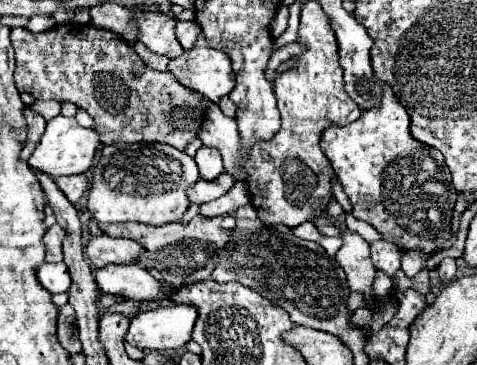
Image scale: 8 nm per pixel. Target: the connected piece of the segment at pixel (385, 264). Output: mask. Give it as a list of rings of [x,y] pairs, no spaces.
[[[374,241],[370,243],[370,251],[374,267],[384,271],[390,279],[394,279],[394,275],[400,271],[400,257],[402,257],[398,247],[388,241]]]

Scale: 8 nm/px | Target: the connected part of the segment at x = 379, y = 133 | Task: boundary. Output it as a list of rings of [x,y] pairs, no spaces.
[[[382,85],[380,103],[378,103],[376,107],[372,107],[372,109],[364,109],[362,115],[360,115],[356,121],[348,123],[348,125],[342,125],[342,127],[330,123],[330,125],[324,129],[324,133],[322,133],[322,151],[324,151],[324,155],[330,159],[332,169],[334,169],[334,173],[336,173],[338,181],[342,183],[344,193],[348,195],[348,199],[350,199],[350,203],[352,203],[352,215],[354,215],[356,219],[370,223],[370,225],[372,225],[376,231],[380,231],[386,239],[396,239],[394,243],[396,243],[398,247],[404,247],[404,249],[422,249],[422,251],[428,253],[428,255],[434,253],[434,251],[442,251],[442,249],[444,249],[444,245],[446,245],[446,241],[448,241],[448,237],[450,237],[450,219],[452,219],[452,209],[454,209],[454,203],[456,203],[456,189],[452,189],[450,171],[448,171],[448,167],[446,167],[444,157],[442,157],[434,147],[428,147],[428,145],[424,145],[424,143],[420,143],[420,141],[416,141],[416,139],[412,137],[412,133],[410,133],[410,117],[408,117],[408,113],[406,113],[406,109],[404,109],[404,107],[398,103],[398,99],[394,97],[390,85]]]

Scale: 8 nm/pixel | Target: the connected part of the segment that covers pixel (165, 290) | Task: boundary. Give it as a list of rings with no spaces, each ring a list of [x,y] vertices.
[[[136,263],[130,265],[106,265],[96,273],[98,289],[112,295],[122,295],[134,301],[158,301],[176,295],[176,287],[156,281],[146,269]]]

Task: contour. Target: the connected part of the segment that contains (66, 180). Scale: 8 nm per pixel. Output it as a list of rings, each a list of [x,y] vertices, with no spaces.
[[[66,175],[66,177],[56,177],[60,189],[64,191],[64,195],[76,203],[78,199],[82,199],[88,193],[88,177],[86,175]]]

